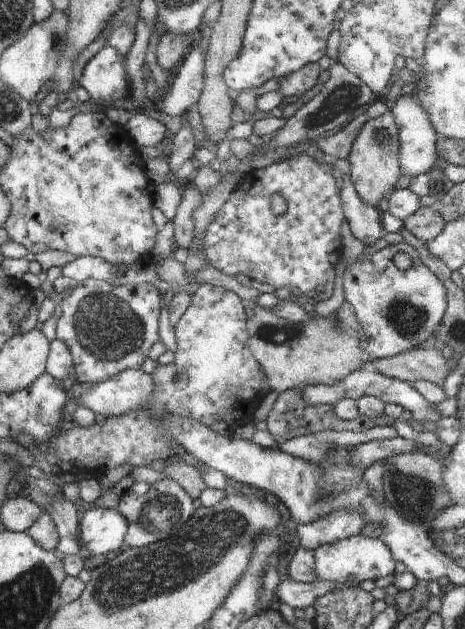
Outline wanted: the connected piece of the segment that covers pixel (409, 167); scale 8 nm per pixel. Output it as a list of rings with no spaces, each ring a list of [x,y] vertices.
[[[413,94],[400,96],[392,112],[400,129],[402,172],[410,178],[429,172],[438,158],[436,130],[429,114]]]

